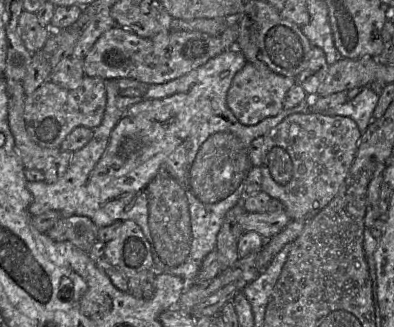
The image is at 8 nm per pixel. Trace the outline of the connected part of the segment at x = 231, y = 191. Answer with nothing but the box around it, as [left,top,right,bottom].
[27,48,311,285]

